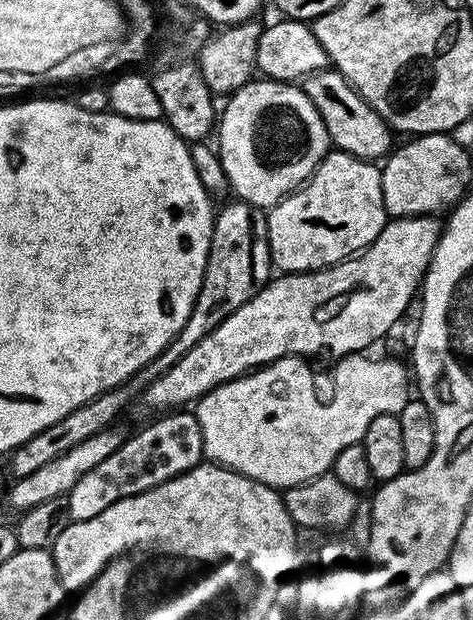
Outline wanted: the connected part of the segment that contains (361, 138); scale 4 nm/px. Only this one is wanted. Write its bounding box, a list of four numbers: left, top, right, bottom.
[301,67,393,163]

